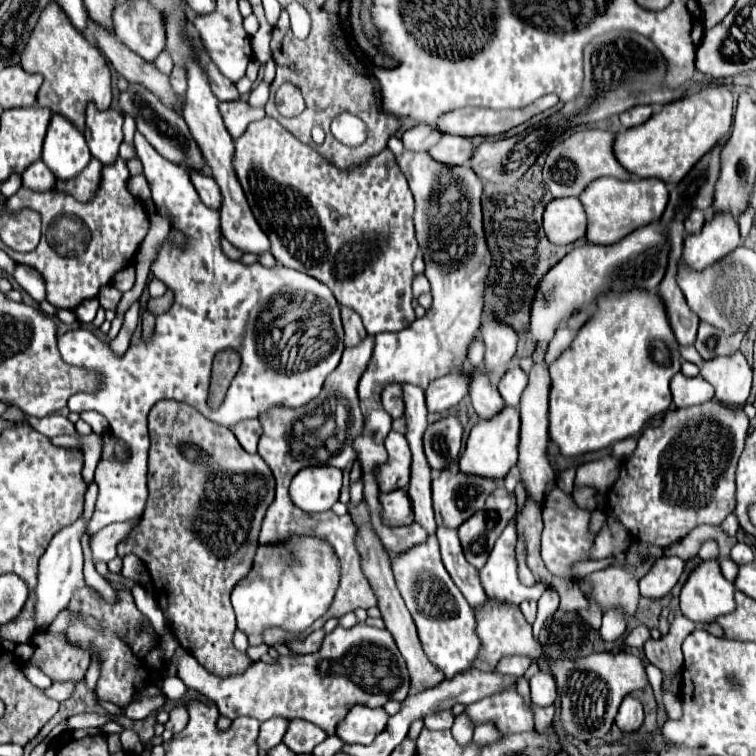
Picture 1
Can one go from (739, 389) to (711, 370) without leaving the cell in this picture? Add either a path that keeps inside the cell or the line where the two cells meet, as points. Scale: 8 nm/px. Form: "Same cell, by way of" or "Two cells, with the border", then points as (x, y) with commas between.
Same cell, by way of (724, 374)

